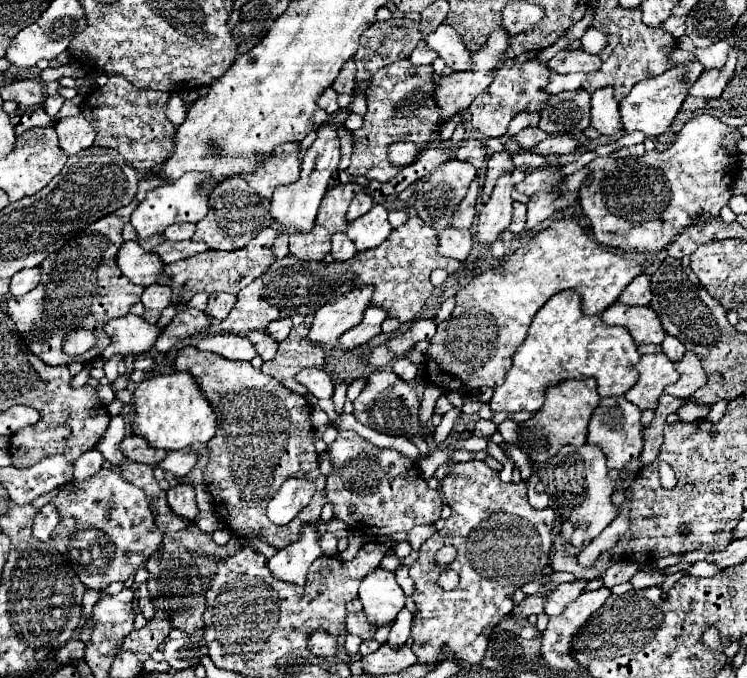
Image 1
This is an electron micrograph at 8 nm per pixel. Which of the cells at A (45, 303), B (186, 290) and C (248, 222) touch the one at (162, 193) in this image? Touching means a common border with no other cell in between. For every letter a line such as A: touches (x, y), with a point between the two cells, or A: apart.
A: touches (142, 199)
B: apart
C: touches (207, 207)

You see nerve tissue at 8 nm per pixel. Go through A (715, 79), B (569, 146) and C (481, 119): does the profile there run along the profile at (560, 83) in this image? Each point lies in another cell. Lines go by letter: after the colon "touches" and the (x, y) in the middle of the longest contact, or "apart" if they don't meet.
A: apart
B: apart
C: touches (548, 84)

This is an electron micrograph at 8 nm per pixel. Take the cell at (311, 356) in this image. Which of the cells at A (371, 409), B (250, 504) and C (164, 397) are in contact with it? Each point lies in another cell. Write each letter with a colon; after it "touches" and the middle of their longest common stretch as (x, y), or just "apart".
A: apart
B: touches (281, 383)
C: apart

